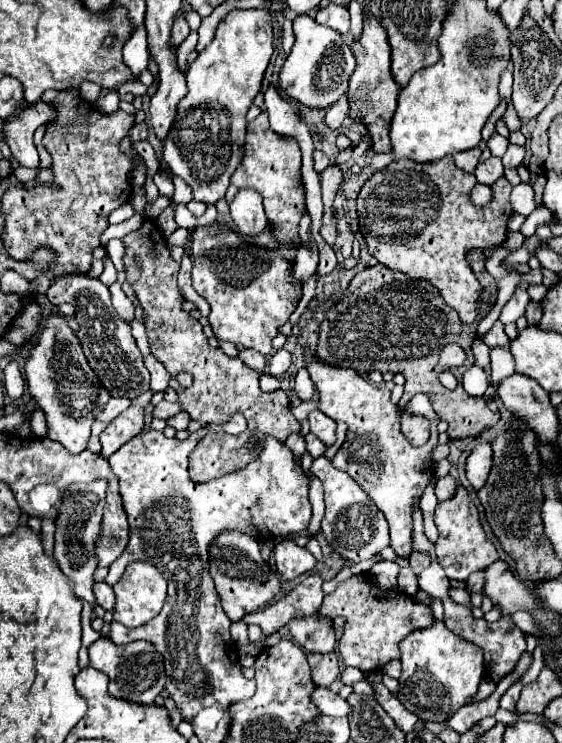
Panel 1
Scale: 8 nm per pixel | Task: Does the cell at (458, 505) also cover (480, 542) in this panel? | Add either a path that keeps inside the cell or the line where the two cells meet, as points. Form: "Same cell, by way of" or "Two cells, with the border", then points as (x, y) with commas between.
Same cell, by way of (463, 528)

